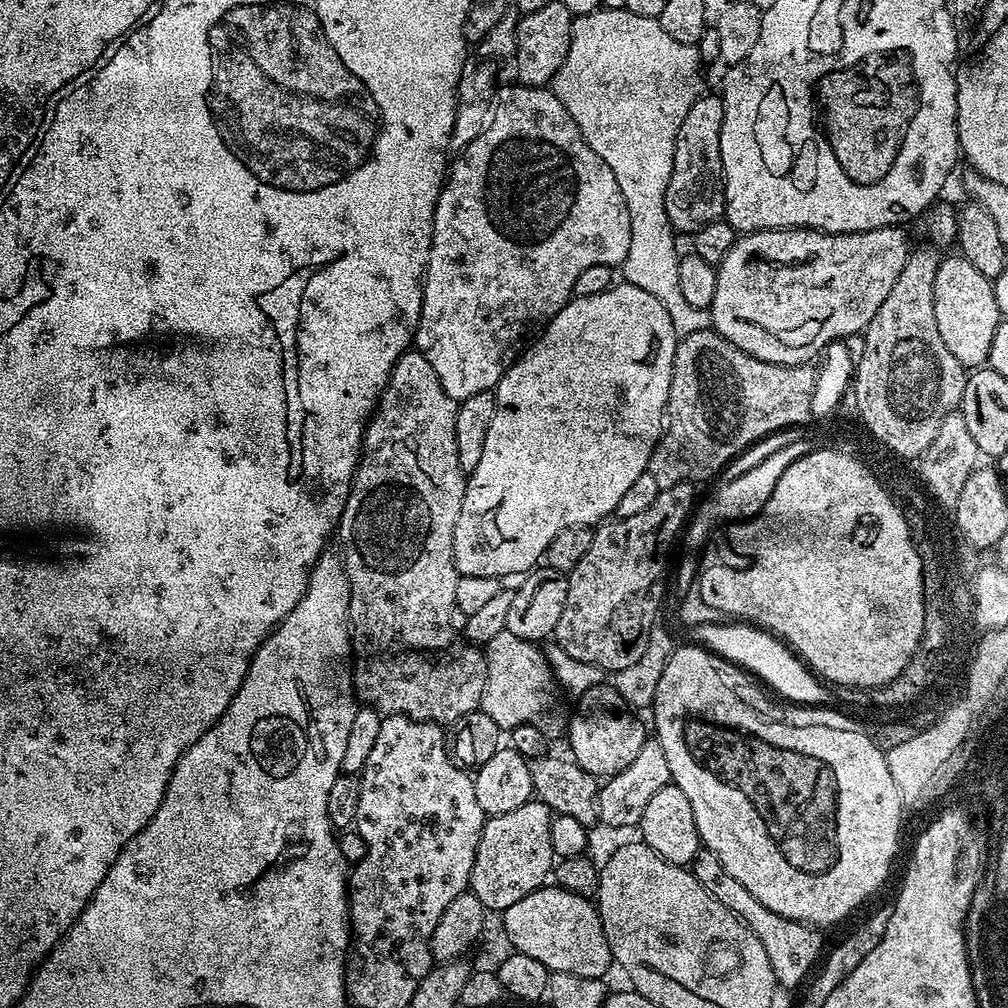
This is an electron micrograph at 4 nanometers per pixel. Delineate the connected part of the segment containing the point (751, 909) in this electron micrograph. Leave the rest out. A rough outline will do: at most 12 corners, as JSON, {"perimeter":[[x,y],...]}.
{"perimeter":[[701,847],[690,871],[754,930],[781,989],[822,956],[819,927],[766,910]]}

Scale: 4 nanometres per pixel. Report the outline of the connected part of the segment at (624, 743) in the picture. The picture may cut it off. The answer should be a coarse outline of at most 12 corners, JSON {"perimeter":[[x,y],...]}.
{"perimeter":[[612,686],[569,719],[571,759],[597,778],[626,770],[646,739]]}

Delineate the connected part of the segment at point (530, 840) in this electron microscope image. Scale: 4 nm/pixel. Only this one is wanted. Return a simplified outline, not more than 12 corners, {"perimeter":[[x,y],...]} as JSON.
{"perimeter":[[538,798],[487,817],[470,891],[503,914],[553,875]]}

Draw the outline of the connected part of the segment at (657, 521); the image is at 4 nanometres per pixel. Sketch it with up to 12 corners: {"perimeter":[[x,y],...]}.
{"perimeter":[[662,488],[593,531],[555,643],[608,674],[660,616],[668,551],[697,503]]}

